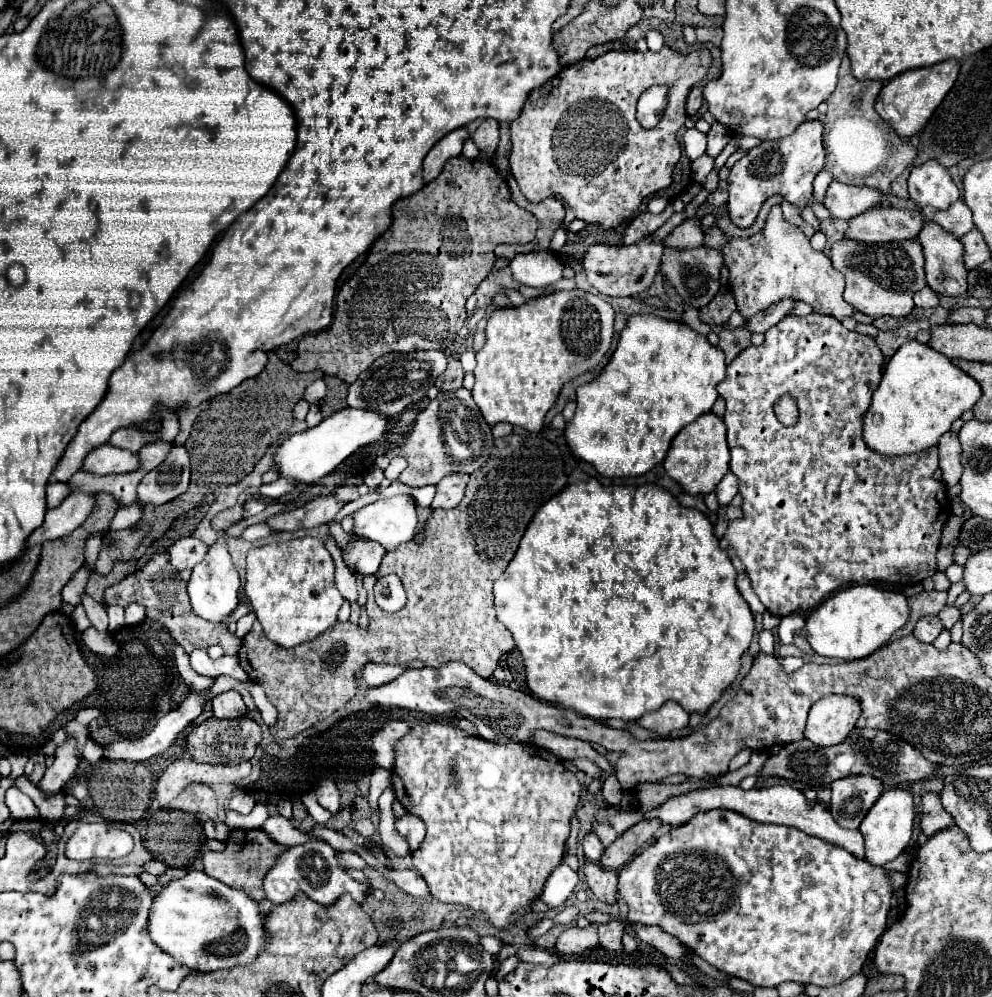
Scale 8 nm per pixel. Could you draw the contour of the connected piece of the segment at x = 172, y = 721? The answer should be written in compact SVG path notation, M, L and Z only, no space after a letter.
M191 691L191 695L181 703L179 709L173 709L159 717L157 725L147 737L107 745L105 757L123 761L147 761L161 755L169 745L173 745L177 735L201 715L203 693L205 691Z

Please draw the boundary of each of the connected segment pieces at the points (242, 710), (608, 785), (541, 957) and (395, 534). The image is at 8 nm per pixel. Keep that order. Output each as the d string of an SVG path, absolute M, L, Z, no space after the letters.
M225 691L213 699L213 715L217 719L237 719L247 713L247 707L237 691Z
M611 775L611 777L607 777L607 779L603 781L601 793L603 793L603 797L605 797L605 801L607 801L609 805L619 805L623 791L621 791L621 785L619 785L619 781L615 779L615 775Z
M527 947L527 949L519 949L519 951L517 951L517 957L519 957L521 961L535 963L535 965L545 965L545 967L557 965L557 963L561 961L557 953L551 953L551 951L539 949L539 947Z
M411 495L379 499L353 513L353 535L379 541L385 549L411 541L415 527L417 515Z

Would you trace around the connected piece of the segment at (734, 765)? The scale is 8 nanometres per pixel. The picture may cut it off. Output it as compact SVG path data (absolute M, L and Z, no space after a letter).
M743 749L739 755L735 755L733 759L731 759L731 763L729 763L729 771L737 771L739 767L743 767L743 765L747 765L749 763L749 759L751 759L751 749Z

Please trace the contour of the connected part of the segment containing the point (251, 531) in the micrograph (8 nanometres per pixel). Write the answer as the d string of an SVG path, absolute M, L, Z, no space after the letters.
M257 523L257 525L251 525L243 531L243 539L247 541L255 541L255 539L263 539L263 537L269 537L271 533L275 533L267 523Z

